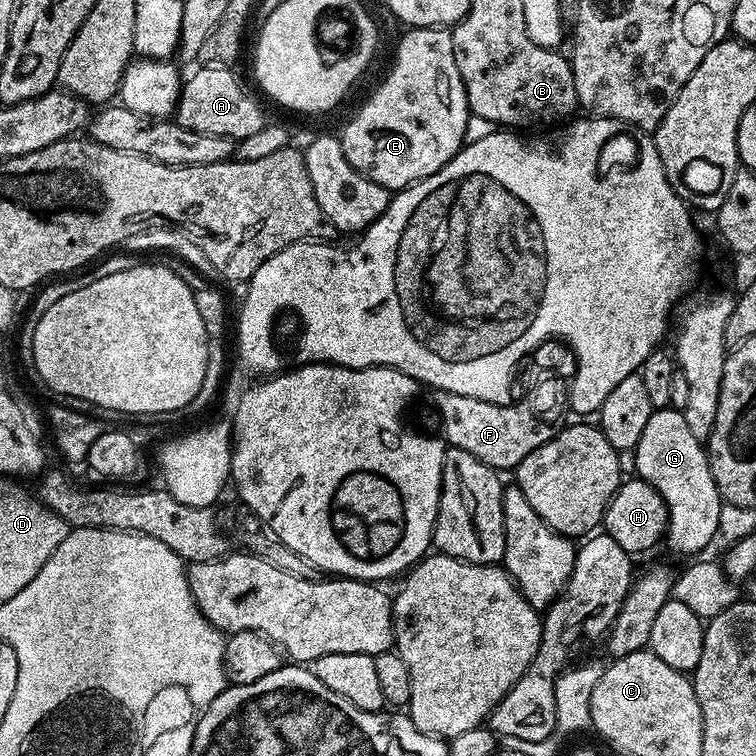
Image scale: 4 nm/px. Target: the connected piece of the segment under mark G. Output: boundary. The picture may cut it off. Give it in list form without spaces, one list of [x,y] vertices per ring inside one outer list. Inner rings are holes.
[[[671,406],[655,409],[642,430],[642,438],[636,443],[636,472],[639,479],[646,481],[660,492],[668,504],[668,530],[666,545],[680,556],[695,557],[716,536],[720,528],[720,491],[710,470],[705,445],[690,430],[683,411]]]

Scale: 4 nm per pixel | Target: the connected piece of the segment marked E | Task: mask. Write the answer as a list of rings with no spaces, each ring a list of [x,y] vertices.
[[[409,27],[405,32],[408,33],[396,44],[396,57],[392,60],[392,69],[389,70],[388,77],[373,90],[372,97],[353,114],[352,121],[344,128],[344,133],[339,133],[338,136],[342,150],[346,154],[346,162],[350,162],[350,166],[354,166],[354,170],[358,170],[366,178],[378,182],[378,186],[389,190],[409,188],[411,184],[417,184],[419,180],[425,180],[430,174],[442,170],[442,166],[446,166],[446,162],[454,159],[465,145],[464,135],[466,134],[468,117],[470,115],[467,92],[464,89],[463,79],[459,76],[458,65],[454,60],[451,31],[448,28]]]

